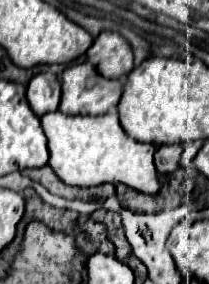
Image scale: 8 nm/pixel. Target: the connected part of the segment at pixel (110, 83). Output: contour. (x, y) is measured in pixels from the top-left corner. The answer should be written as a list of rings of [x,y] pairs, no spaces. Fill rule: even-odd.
[[[83,62],[63,72],[59,110],[63,114],[105,114],[119,104],[121,94],[119,80],[107,80],[89,62]]]

